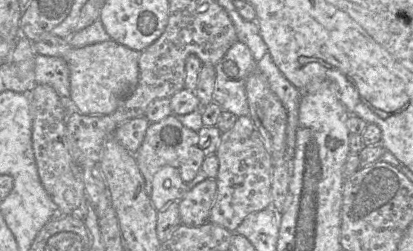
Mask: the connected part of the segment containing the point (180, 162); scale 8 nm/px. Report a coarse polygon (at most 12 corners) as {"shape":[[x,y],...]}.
{"shape":[[174,114],[150,123],[135,154],[152,193],[163,166],[186,184],[205,158],[198,132]]}

